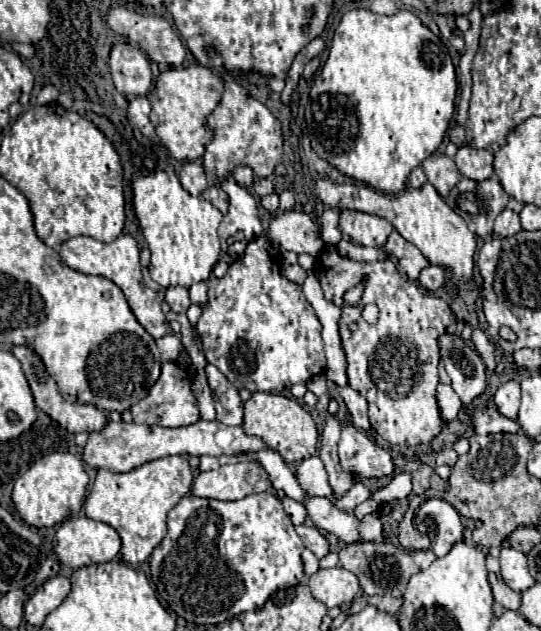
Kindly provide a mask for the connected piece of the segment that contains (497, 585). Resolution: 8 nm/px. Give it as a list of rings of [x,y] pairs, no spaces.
[[[493,553],[487,555],[487,571],[489,571],[489,583],[491,583],[491,589],[493,589],[495,601],[501,607],[505,607],[505,609],[519,611],[519,607],[521,607],[521,593],[511,589],[509,585],[505,585],[503,577],[499,573],[499,559]]]

